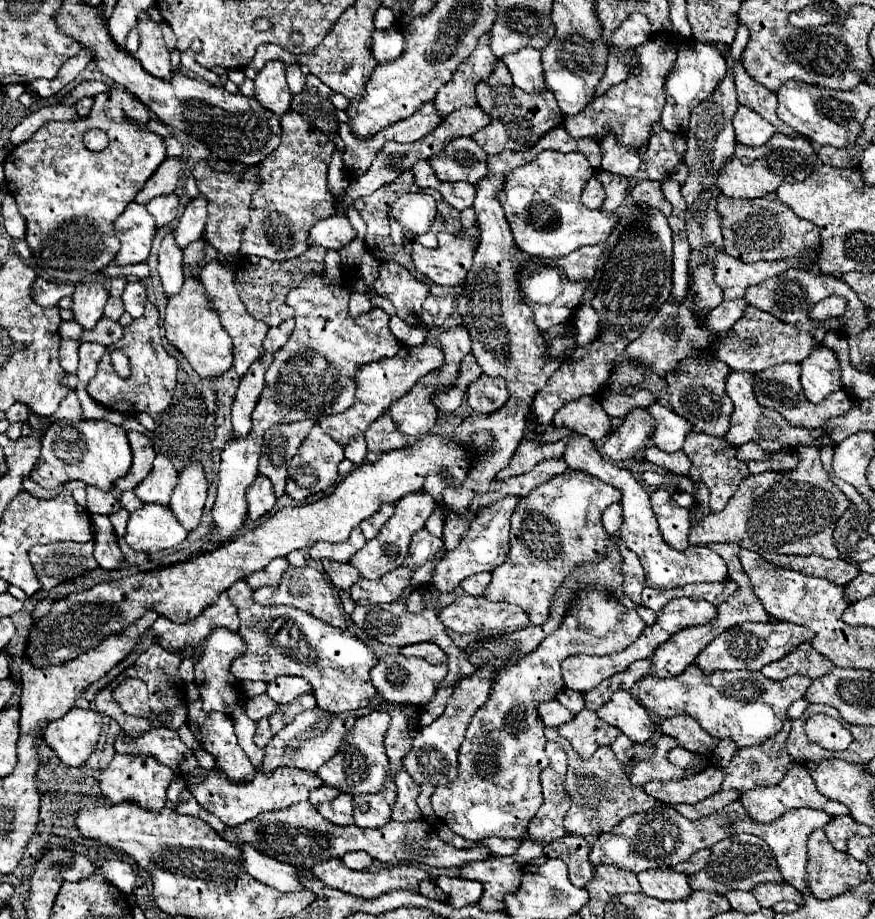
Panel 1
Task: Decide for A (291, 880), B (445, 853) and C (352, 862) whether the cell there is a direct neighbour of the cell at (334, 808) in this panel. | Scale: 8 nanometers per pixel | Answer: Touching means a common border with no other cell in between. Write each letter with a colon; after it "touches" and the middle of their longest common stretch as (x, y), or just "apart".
A: apart
B: touches (329, 820)
C: apart

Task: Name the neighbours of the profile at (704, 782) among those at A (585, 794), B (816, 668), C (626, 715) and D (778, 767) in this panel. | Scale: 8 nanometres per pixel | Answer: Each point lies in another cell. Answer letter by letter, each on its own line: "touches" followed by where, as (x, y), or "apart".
A: touches (649, 794)
B: apart
C: apart
D: touches (723, 778)

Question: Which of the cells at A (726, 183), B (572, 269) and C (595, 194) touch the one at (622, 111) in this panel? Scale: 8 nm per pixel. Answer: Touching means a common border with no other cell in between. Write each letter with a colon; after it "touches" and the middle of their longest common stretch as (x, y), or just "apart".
A: apart
B: touches (578, 138)
C: apart

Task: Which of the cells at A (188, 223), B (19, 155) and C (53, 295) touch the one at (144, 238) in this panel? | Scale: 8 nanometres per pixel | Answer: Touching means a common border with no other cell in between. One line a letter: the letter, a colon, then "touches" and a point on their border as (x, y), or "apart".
A: apart
B: touches (114, 231)
C: apart

